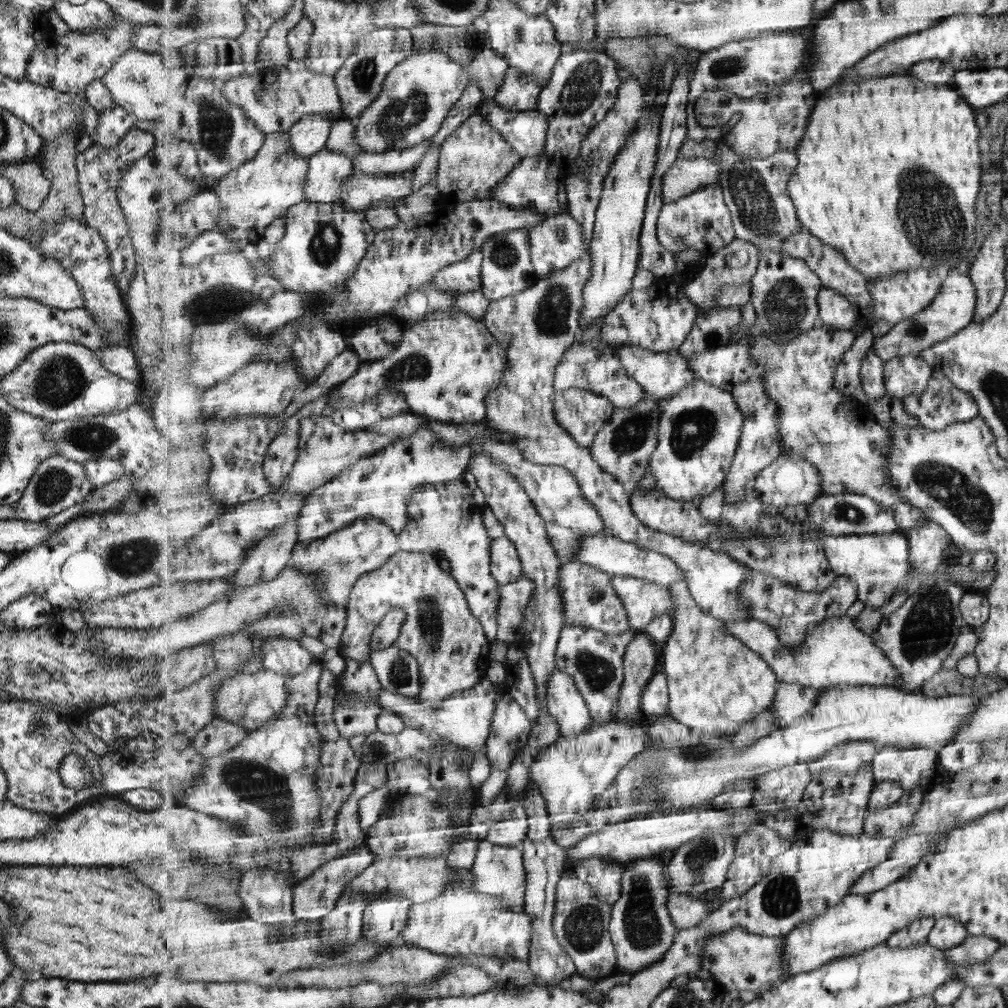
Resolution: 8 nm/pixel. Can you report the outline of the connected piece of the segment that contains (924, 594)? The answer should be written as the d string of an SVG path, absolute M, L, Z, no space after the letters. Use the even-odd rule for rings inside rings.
M939 571L928 582L915 590L899 610L884 617L878 631L873 634L874 643L894 662L900 672L899 689L915 693L923 688L926 680L933 678L942 668L945 659L956 645L963 625L961 599L966 595L961 585Z

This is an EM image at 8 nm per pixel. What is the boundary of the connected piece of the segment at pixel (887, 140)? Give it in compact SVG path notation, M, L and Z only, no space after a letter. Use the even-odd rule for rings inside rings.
M909 68L896 70L893 75L867 79L859 73L849 73L848 69L837 86L825 89L819 95L819 100L810 116L805 136L795 151L799 153L797 174L789 181L789 190L793 199L798 219L811 234L821 239L821 242L836 248L845 255L851 266L861 271L867 278L868 287L873 281L891 277L899 271L913 271L913 269L943 269L947 271L961 271L967 254L973 249L973 244L979 244L977 230L977 214L975 204L981 190L981 150L979 150L979 126L975 121L975 108L966 98L952 86L938 83L927 83L915 79Z

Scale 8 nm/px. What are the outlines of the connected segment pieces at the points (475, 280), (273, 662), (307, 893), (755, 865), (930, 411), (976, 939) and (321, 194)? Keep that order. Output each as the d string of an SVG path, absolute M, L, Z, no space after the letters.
M475 251L469 257L450 264L437 273L433 282L439 292L482 292L482 262L484 254Z
M269 639L262 646L265 668L286 676L298 676L315 662L314 654L299 644L298 639Z
M363 844L349 853L340 855L337 859L321 865L311 875L307 876L293 890L293 908L297 919L317 923L335 910L341 895L345 894L346 884L358 877L366 868L373 864L377 857L373 854L369 844Z
M753 825L747 833L741 835L738 842L734 861L730 864L727 880L721 889L723 899L729 902L735 898L744 897L751 888L754 888L764 876L770 873L773 862L786 850L793 849L794 845L793 841L781 838L767 825Z
M939 366L932 370L931 380L923 394L914 394L903 398L905 412L909 412L911 416L917 416L920 425L931 430L943 430L948 425L971 421L973 418L979 417L979 403L974 396L955 386Z
M970 935L963 944L945 952L948 959L956 965L977 964L993 957L1001 945L1002 942L992 936Z
M327 148L309 158L310 172L306 182L306 200L335 203L342 186L355 172L347 154Z

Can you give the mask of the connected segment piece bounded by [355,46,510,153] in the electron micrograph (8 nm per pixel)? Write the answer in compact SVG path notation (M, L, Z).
M489 46L479 48L467 66L455 62L444 51L416 51L390 72L380 95L362 112L356 126L356 142L370 153L423 144L441 130L470 81L481 85L485 99L495 99L509 67L510 64Z

